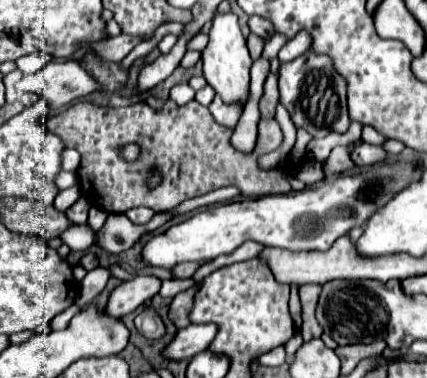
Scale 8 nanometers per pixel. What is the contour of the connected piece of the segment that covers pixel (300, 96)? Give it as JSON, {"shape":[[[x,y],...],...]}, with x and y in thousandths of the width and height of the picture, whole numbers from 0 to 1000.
{"shape":[[[719,132],[700,153],[663,164],[653,175],[653,243],[658,243],[658,275],[677,291],[691,333],[714,339],[738,365],[756,365],[770,349],[813,344],[817,333],[813,212],[789,190],[770,148]]]}

